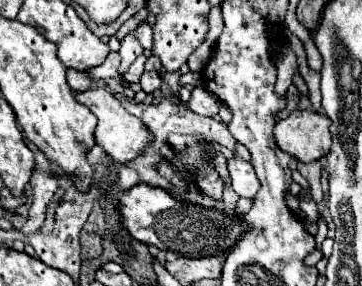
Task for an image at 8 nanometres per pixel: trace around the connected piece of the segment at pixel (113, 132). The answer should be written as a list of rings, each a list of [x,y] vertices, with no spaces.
[[[94,87],[88,89],[84,93],[76,93],[76,99],[80,103],[84,103],[96,117],[98,117],[98,125],[96,125],[96,143],[118,163],[128,163],[132,159],[136,159],[138,155],[144,153],[144,149],[154,141],[154,135],[148,131],[148,127],[144,127],[144,123],[130,115],[122,103],[106,89],[106,87]]]

